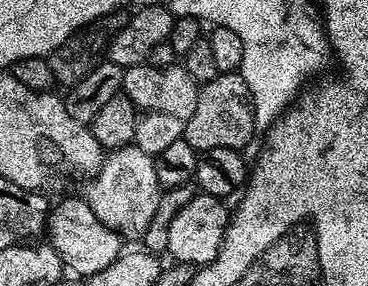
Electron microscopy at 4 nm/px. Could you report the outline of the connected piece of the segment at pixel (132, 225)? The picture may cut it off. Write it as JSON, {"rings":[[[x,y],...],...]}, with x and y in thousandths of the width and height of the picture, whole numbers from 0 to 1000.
{"rings":[[[364,507],[299,524],[283,545],[264,608],[234,640],[242,643],[226,671],[228,703],[247,717],[247,745],[258,745],[258,759],[269,759],[280,787],[291,787],[342,839],[380,839],[391,825],[399,787],[410,787],[410,759],[421,759],[421,717],[432,717],[443,664],[427,629],[418,545],[383,531]]]}

